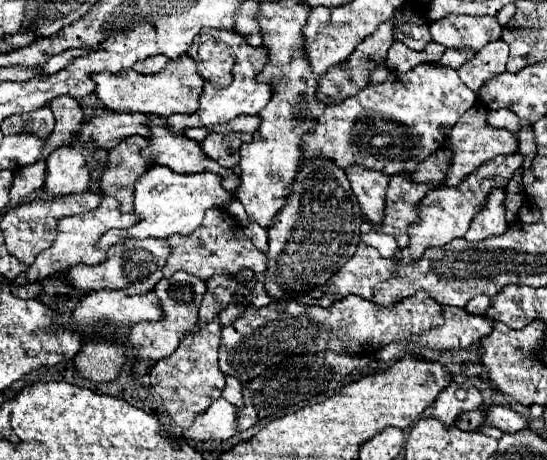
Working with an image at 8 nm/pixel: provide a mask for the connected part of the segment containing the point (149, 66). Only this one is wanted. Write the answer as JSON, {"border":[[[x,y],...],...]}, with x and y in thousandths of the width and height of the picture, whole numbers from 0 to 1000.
{"border":[[[276,122],[276,126],[269,126],[269,130],[254,130],[254,135],[247,135],[243,139],[243,152],[247,157],[258,157],[258,161],[287,161],[287,157],[294,157],[298,152],[298,143],[305,139],[305,130],[309,126],[302,126],[302,122]]]}

